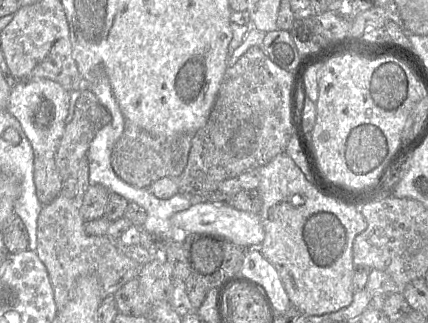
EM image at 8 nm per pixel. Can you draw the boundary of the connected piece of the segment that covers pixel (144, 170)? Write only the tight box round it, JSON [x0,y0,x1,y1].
[111,121,194,188]

